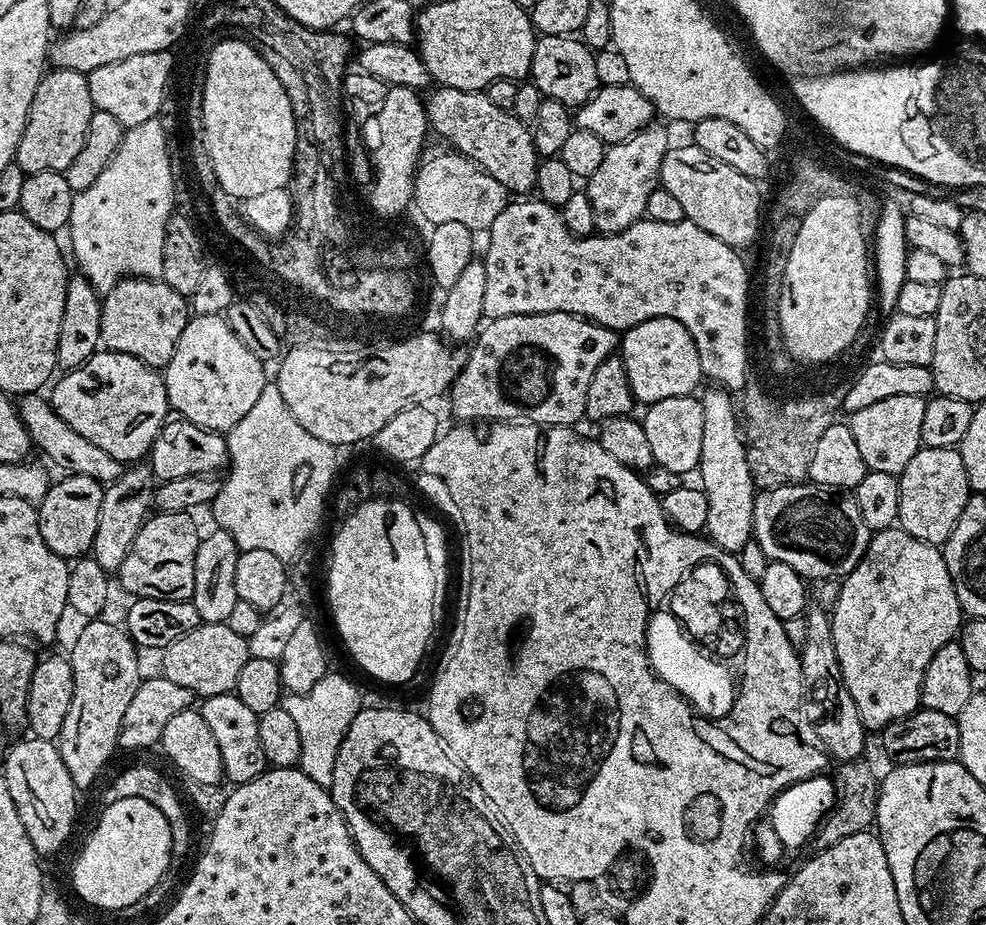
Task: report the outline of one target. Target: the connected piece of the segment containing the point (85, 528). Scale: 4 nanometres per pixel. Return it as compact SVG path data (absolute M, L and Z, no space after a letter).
M64 474L59 477L61 480L49 483L48 493L37 503L39 514L39 529L46 546L54 553L67 560L76 560L91 551L91 546L97 530L99 520L102 494L105 485L100 484L92 476L86 474Z

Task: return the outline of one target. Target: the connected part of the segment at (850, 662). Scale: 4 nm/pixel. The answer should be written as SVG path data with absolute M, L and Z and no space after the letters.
M893 526L884 528L869 539L866 554L860 559L858 566L854 566L850 575L843 577L838 602L830 610L830 619L834 634L834 650L838 650L838 666L842 670L846 690L850 690L850 698L854 698L854 706L858 706L858 714L862 718L865 729L883 730L890 722L906 718L921 707L920 691L922 690L922 678L926 674L926 666L930 666L930 658L934 658L934 654L938 654L938 650L942 650L942 646L951 644L957 639L962 627L962 609L956 597L950 574L946 570L943 551L937 545L922 542L918 538L906 534L903 528Z

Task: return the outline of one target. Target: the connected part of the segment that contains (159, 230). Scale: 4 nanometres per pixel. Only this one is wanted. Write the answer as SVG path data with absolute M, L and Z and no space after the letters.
M157 119L147 120L125 131L114 158L88 189L75 193L66 236L72 239L72 256L79 275L85 276L96 291L107 294L120 280L159 280L162 274L162 242L168 219L174 214L175 188L170 176L166 138Z

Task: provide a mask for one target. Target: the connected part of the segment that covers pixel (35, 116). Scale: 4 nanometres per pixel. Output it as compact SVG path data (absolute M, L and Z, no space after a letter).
M52 68L45 71L44 77L38 82L38 90L34 90L34 102L30 102L30 114L26 122L26 130L18 142L18 150L14 163L25 174L33 172L63 172L70 162L78 158L78 150L82 150L82 142L86 142L86 132L93 114L90 86L85 73L65 68Z

